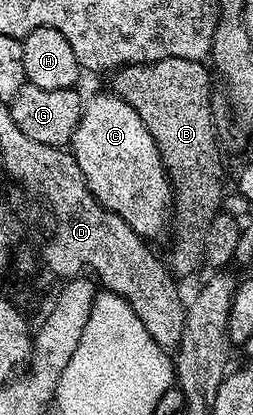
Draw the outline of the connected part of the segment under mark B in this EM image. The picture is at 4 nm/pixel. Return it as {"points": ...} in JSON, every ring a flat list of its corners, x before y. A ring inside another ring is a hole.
{"points":[[166,57,162,61,153,63,131,63,128,67,119,68,111,79,111,90,123,97,138,113,138,117,142,117,142,125,150,129,150,137,154,137,154,145,158,145,158,153,164,162,164,171,168,174,168,182,172,184,174,210,170,215,170,235,172,231,170,270,176,277,192,275,199,267,205,266,204,232,208,230,210,221,214,221,214,217,221,214,220,198,224,195,224,183,220,180,224,175,224,167,220,164,221,148,218,146,216,126,212,120,213,76,201,60]]}

